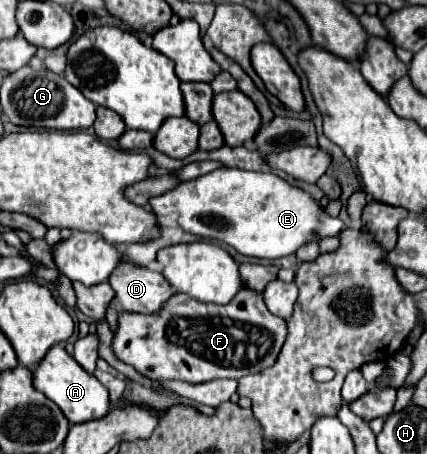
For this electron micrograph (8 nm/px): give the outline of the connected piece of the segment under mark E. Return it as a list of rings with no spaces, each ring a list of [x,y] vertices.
[[[230,167],[178,183],[168,193],[152,197],[150,207],[154,215],[174,215],[176,223],[188,233],[226,243],[238,253],[266,259],[296,253],[312,235],[322,239],[326,235],[338,235],[344,229],[340,219],[328,217],[318,201],[302,189],[288,185],[278,175]]]

